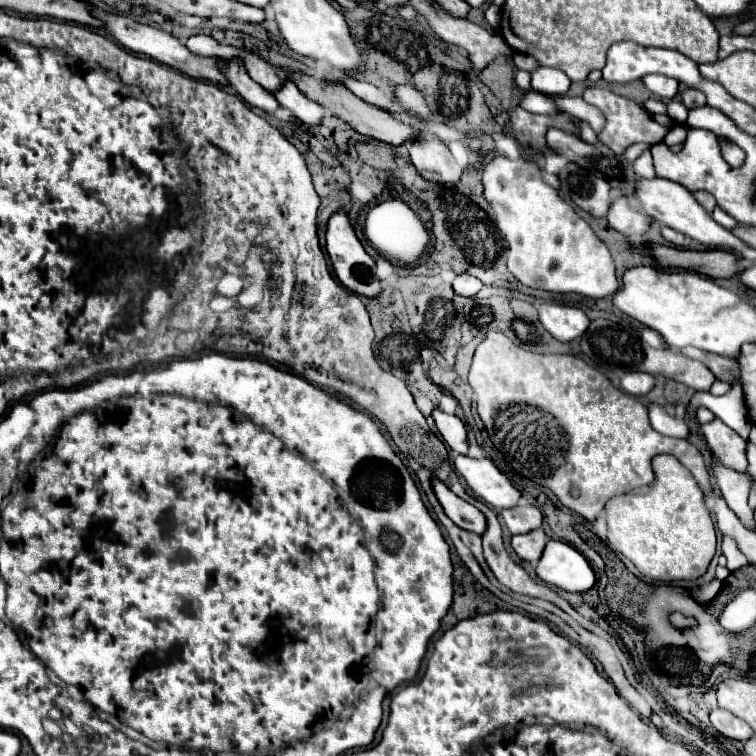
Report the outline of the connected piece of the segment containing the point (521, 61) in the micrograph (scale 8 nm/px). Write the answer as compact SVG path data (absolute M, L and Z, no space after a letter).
M515 52L513 57L514 65L518 69L524 69L526 71L532 72L536 67L539 66L537 60L527 54Z

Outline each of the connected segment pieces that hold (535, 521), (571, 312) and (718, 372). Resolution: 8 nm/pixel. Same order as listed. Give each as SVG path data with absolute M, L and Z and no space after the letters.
M518 505L502 511L502 519L512 535L528 533L542 527L542 513L534 505Z
M542 303L540 305L540 323L558 341L572 341L586 331L590 319L578 307L558 305L558 303Z
M706 353L708 357L708 369L722 381L728 381L732 383L734 379L738 379L738 363L732 361L730 357L722 357L722 355L716 355L716 353Z

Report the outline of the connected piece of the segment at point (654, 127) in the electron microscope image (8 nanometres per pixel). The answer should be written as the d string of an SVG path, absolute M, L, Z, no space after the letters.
M586 87L582 97L584 97L588 103L596 105L596 107L606 115L606 127L604 127L604 131L598 135L598 139L600 139L602 143L606 143L614 153L624 153L624 151L626 151L626 147L628 147L628 129L630 129L630 137L634 137L632 143L650 143L650 145L662 143L664 137L666 137L666 133L670 131L670 127L652 121L652 119L642 111L640 105L632 105L630 99L620 97L620 95L614 95L614 93L608 91L608 89Z

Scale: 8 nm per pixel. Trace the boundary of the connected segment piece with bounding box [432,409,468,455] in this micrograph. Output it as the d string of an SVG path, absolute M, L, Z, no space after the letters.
M440 409L432 411L432 417L436 421L436 427L444 439L444 443L456 451L456 453L468 453L468 439L466 439L466 427L456 415L448 415Z

